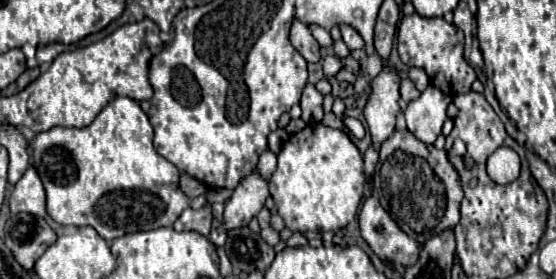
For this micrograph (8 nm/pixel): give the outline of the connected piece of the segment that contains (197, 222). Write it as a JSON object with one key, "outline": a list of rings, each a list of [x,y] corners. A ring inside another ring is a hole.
{"outline":[[[206,204],[206,206],[200,208],[200,210],[188,208],[188,210],[174,222],[174,228],[176,228],[178,232],[194,230],[194,232],[200,232],[200,234],[208,236],[208,234],[210,234],[210,224],[212,224],[212,206]]]}

